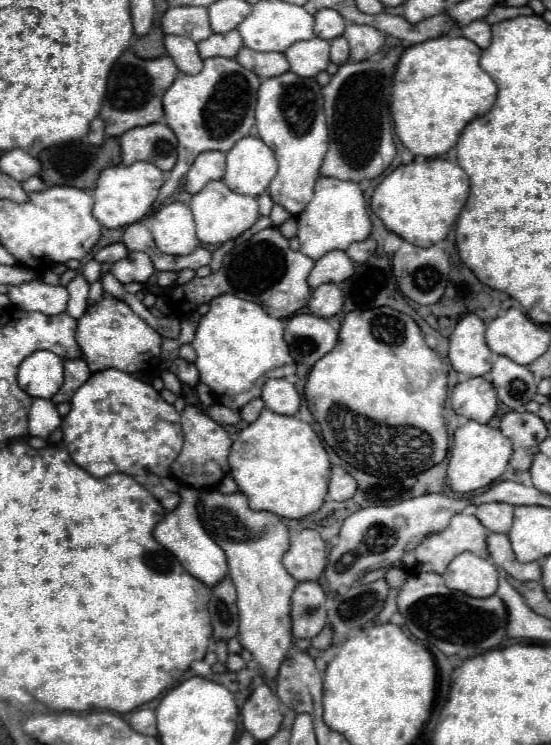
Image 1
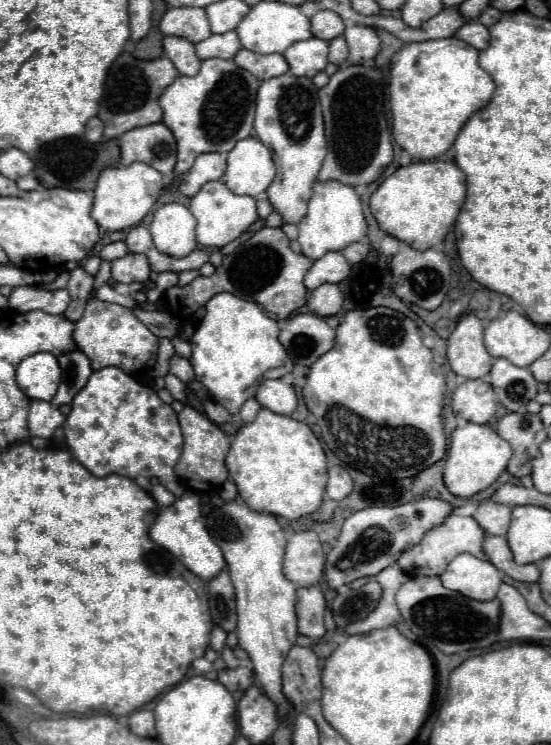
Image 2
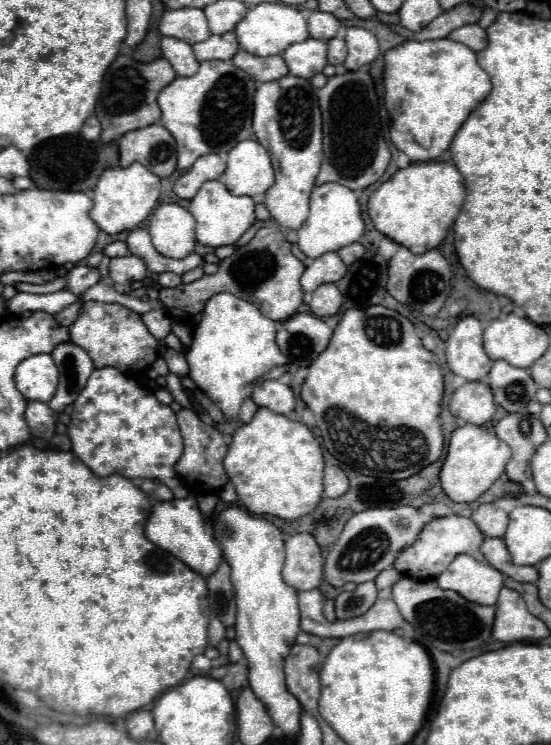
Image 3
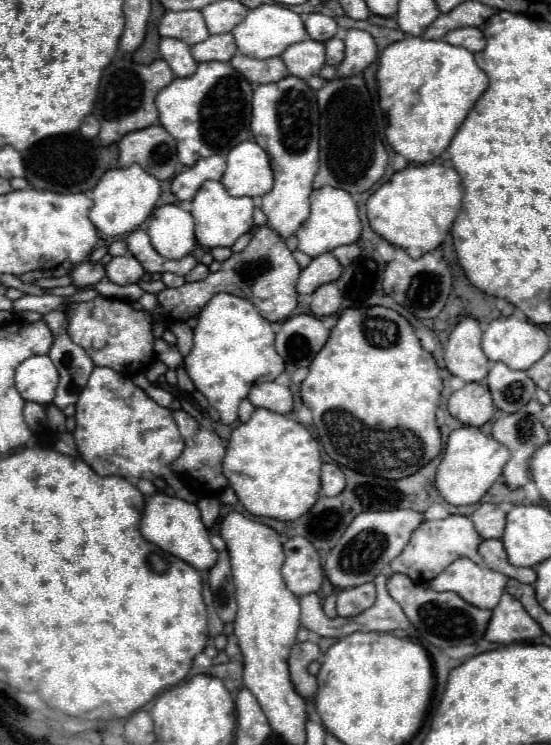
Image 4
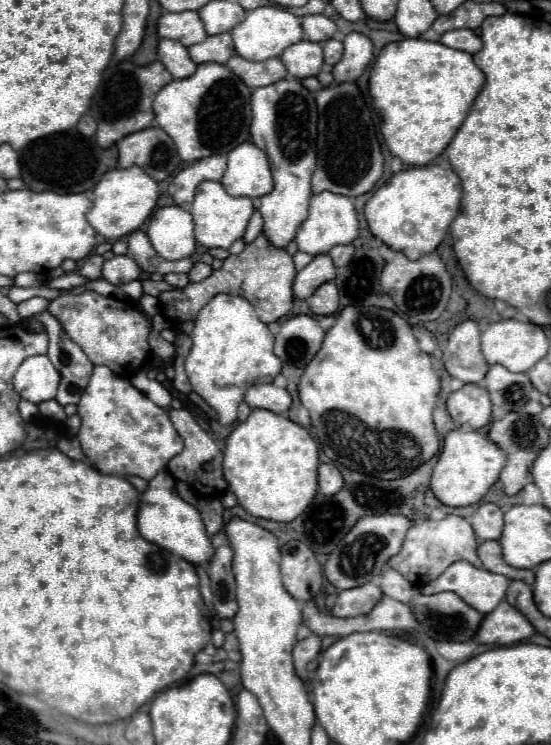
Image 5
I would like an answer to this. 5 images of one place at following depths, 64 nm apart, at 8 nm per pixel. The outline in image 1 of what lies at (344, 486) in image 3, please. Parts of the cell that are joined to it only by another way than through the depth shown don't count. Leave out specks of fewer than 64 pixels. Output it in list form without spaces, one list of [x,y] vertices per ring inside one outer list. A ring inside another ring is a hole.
[[[332,466],[328,498],[342,502],[342,500],[350,500],[354,492],[356,492],[356,480],[342,466]]]

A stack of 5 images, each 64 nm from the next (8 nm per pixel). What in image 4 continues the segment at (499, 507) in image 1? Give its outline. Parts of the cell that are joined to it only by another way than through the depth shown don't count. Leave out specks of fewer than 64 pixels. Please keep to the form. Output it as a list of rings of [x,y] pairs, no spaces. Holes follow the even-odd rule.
[[[480,504],[478,510],[470,516],[474,522],[476,532],[488,540],[488,538],[502,538],[504,526],[506,526],[506,514],[496,504]]]

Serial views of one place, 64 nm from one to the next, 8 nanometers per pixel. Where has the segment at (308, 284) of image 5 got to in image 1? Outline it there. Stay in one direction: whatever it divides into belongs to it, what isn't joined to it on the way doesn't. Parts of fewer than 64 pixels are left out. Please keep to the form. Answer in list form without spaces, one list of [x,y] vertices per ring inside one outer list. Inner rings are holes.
[[[332,250],[320,260],[316,260],[314,270],[308,276],[310,288],[318,288],[320,284],[334,282],[340,284],[354,274],[354,262],[348,258],[344,250]]]

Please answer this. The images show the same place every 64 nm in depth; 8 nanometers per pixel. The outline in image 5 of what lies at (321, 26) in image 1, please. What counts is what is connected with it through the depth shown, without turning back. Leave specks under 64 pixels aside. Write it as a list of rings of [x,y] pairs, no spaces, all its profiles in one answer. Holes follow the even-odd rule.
[[[310,14],[302,18],[302,28],[306,32],[306,38],[312,42],[326,42],[334,36],[336,24],[324,16],[324,14]]]

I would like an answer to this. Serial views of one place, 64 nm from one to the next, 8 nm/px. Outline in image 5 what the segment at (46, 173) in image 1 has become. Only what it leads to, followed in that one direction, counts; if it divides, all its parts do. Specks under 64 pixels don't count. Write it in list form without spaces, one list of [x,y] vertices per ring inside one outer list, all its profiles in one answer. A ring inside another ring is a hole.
[[[64,132],[54,134],[42,140],[32,142],[28,148],[20,152],[22,162],[22,180],[28,188],[36,192],[58,192],[58,194],[70,194],[70,192],[88,192],[92,190],[104,172],[112,170],[118,162],[118,150],[116,146],[100,148],[94,138],[86,138],[78,132]]]

